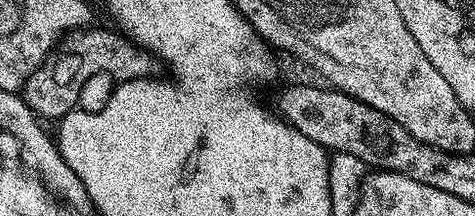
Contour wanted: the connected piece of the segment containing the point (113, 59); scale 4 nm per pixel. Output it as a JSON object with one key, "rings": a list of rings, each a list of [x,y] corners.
{"rings":[[[88,26],[70,33],[54,49],[52,55],[43,61],[42,66],[23,83],[21,95],[36,117],[52,122],[58,121],[80,107],[83,87],[94,76],[104,72],[107,76],[116,76],[116,81],[145,80],[156,75],[157,60],[141,45],[130,40],[119,30],[110,32],[107,28]]]}

